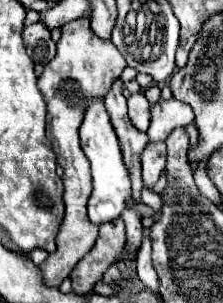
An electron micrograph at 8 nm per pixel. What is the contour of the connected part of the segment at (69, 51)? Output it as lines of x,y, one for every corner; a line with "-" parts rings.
81,17
61,27
61,39
57,43
57,57
45,65
43,75
39,77
39,89
43,93
47,105
47,139
53,145
57,155
57,163
65,169
63,183
65,183
65,217
61,223
61,231
57,235
57,249
49,253
45,263
39,265
43,283
49,287
59,287
79,259
95,245
99,227
89,221
87,217
87,201
91,197
91,173
89,161
79,145
79,127
83,121
85,105
89,97
105,97
109,87
115,79
121,77
123,69
127,67
123,55
115,49
111,41
103,41
91,33
89,19

